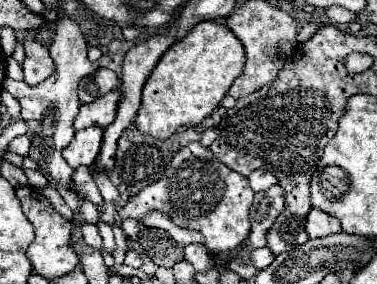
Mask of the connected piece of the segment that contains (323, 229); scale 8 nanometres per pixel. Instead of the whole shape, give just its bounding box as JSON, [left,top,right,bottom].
[305,209,341,239]

